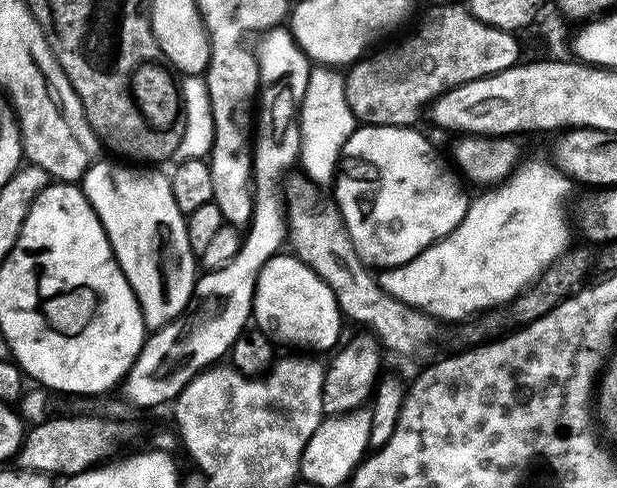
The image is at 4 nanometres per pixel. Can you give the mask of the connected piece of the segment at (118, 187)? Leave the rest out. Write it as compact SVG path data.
M98 159L83 174L80 188L90 200L90 206L96 211L108 235L114 258L118 260L118 265L124 271L138 305L142 308L142 318L147 330L155 331L179 320L186 304L195 296L196 253L190 248L186 217L180 207L176 207L169 176L165 172L157 173L154 169L133 169L130 165L113 165L110 161Z

